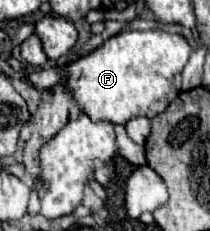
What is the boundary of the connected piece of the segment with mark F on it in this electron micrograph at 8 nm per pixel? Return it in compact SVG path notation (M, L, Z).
M161 29L121 31L109 37L97 51L93 51L93 55L81 57L67 67L33 71L27 77L35 89L45 89L53 87L53 83L59 83L67 75L67 85L75 93L81 111L97 121L125 125L137 115L157 115L157 111L163 111L171 99L181 93L181 71L189 61L191 51L187 37L181 33L167 33Z

